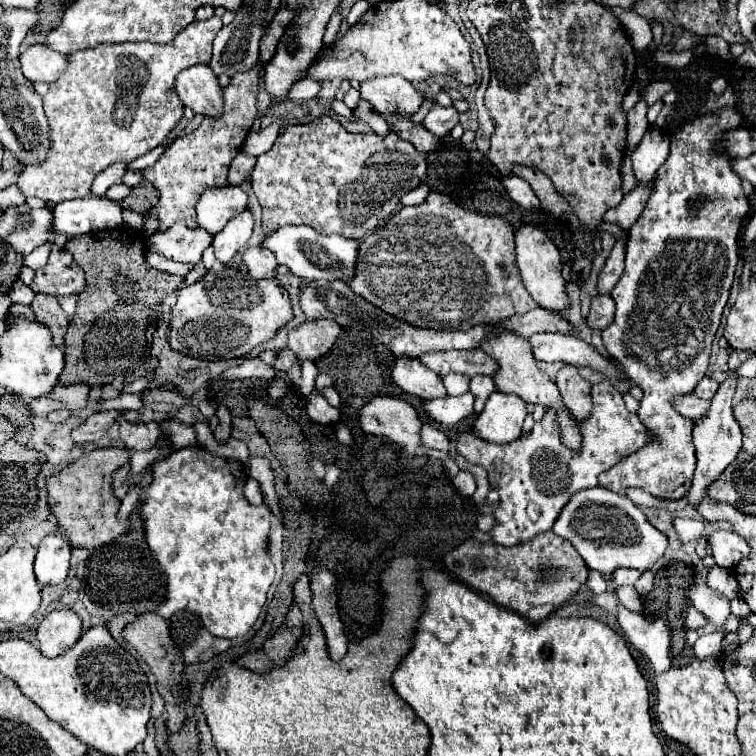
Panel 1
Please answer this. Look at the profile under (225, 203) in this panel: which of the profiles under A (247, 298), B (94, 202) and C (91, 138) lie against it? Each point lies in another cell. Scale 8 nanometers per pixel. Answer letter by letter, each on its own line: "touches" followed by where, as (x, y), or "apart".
A: apart
B: apart
C: apart

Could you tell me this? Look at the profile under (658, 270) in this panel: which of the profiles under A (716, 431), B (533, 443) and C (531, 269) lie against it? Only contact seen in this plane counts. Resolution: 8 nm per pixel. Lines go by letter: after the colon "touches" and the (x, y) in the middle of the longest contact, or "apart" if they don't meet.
A: touches (695, 458)
B: touches (631, 453)
C: apart

